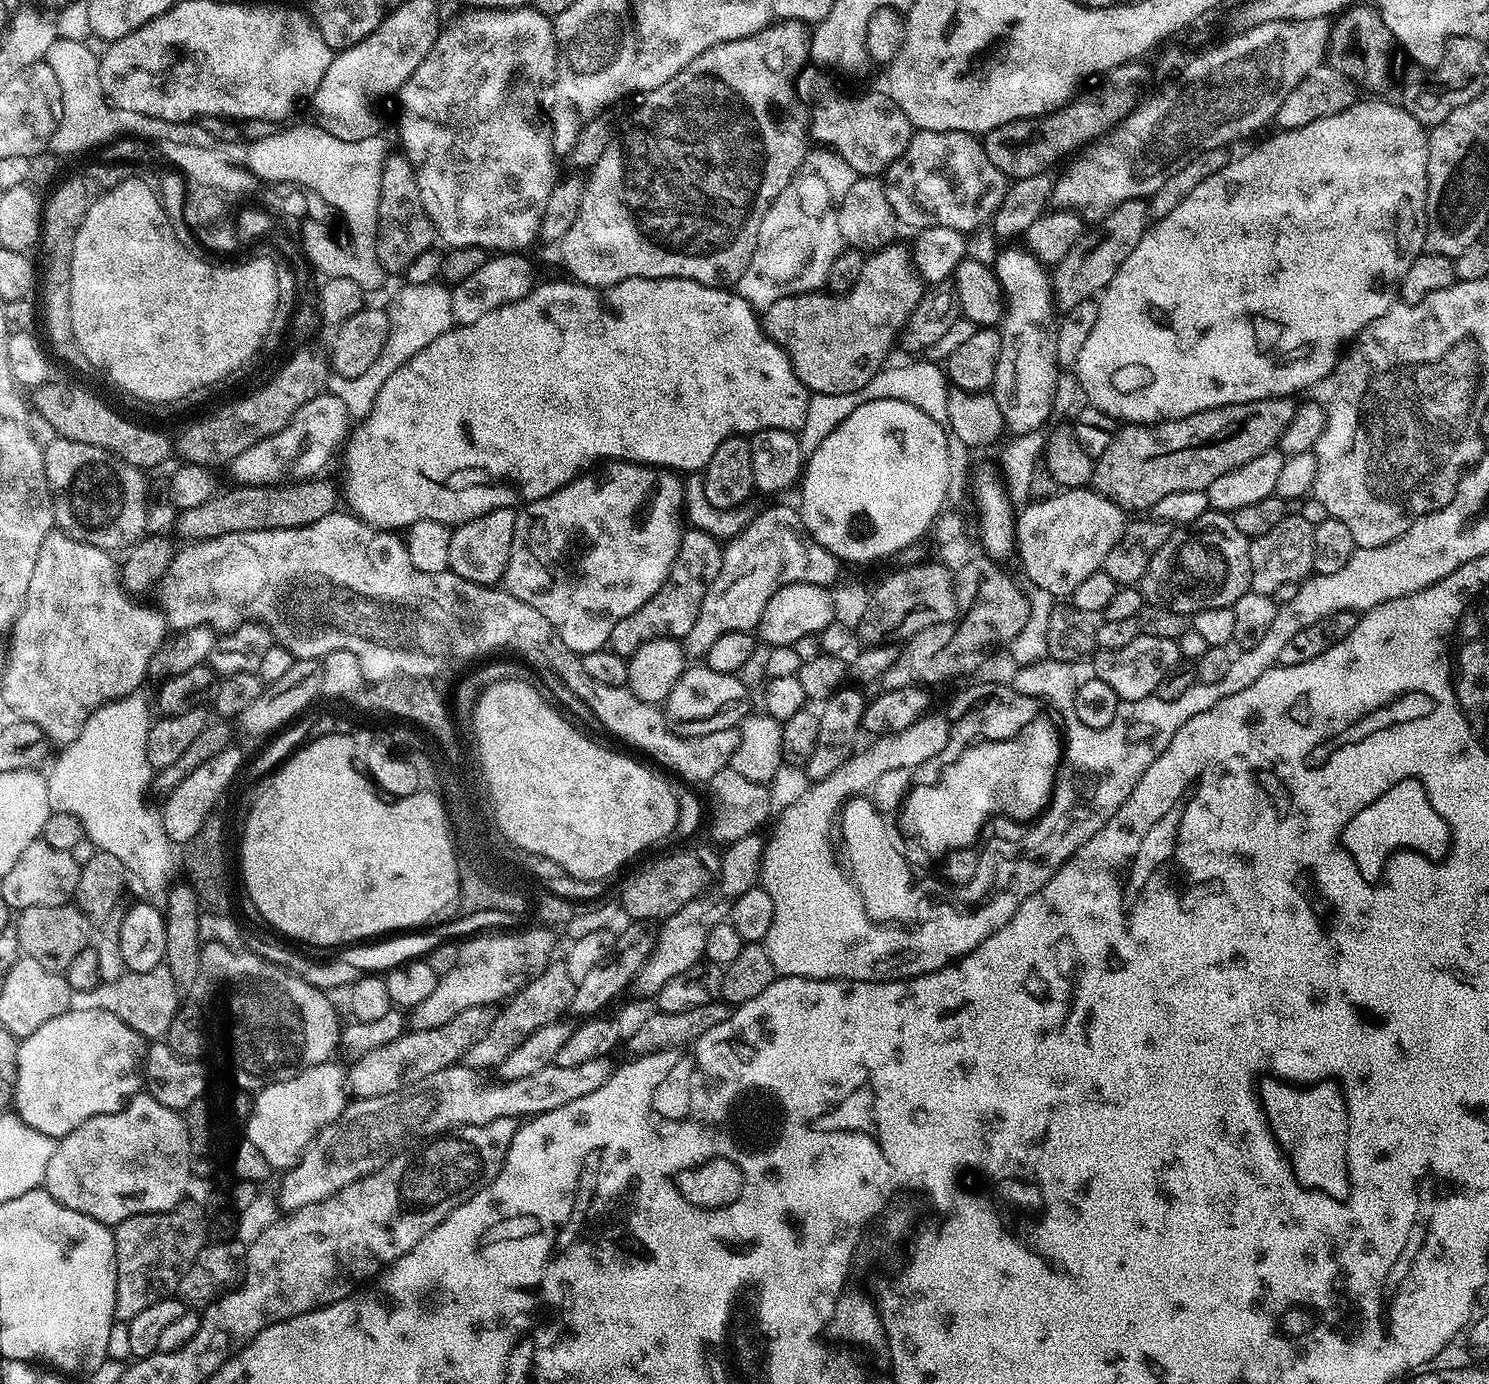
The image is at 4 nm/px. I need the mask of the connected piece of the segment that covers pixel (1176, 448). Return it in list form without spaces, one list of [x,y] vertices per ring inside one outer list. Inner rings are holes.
[[[1255,400],[1249,404],[1230,402],[1224,408],[1206,408],[1181,420],[1121,427],[1110,446],[1106,446],[1106,454],[1095,457],[1091,487],[1128,514],[1147,513],[1154,502],[1166,498],[1166,494],[1178,494],[1178,490],[1205,491],[1210,482],[1214,482],[1214,478],[1222,478],[1222,474],[1277,447],[1276,406],[1276,400]]]

